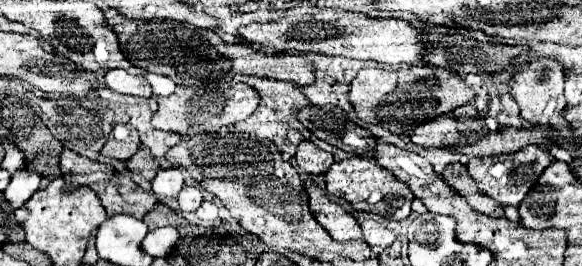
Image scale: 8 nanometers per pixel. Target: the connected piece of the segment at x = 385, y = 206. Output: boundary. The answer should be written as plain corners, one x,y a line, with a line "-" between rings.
352,156
346,160
334,162
324,176
326,176
328,194
344,198
356,210
374,212
374,214
380,214
388,220
404,220
410,214
410,204
414,200
412,190
404,182
400,182
396,176
392,176
386,168
378,166
372,158

